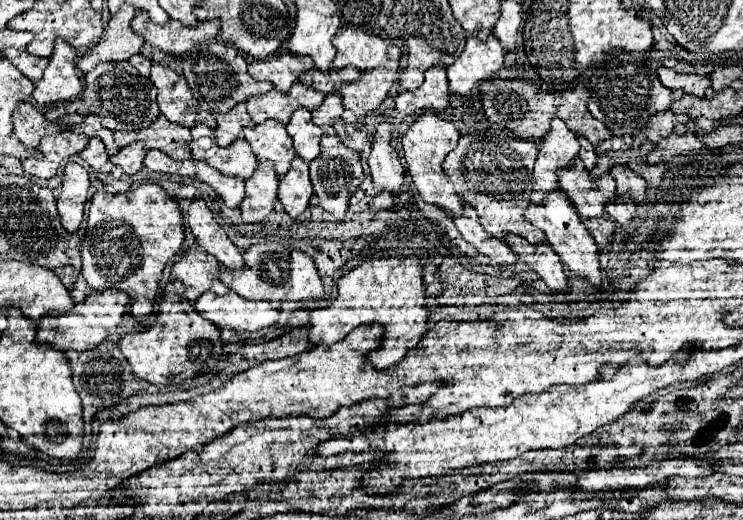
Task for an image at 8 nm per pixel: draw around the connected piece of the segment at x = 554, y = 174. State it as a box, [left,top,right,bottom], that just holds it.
[532,118,578,204]

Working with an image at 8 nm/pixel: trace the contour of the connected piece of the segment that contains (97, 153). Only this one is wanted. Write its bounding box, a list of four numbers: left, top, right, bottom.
[80,138,110,172]

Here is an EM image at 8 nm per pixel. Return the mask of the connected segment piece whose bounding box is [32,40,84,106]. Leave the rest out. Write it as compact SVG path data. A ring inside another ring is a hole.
M56 40L54 52L50 56L50 64L44 70L44 78L36 84L32 98L38 104L54 104L74 100L84 92L80 74L76 74L76 52L64 42Z

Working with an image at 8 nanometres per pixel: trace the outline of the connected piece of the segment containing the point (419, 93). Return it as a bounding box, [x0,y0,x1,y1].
[396,66,448,116]

